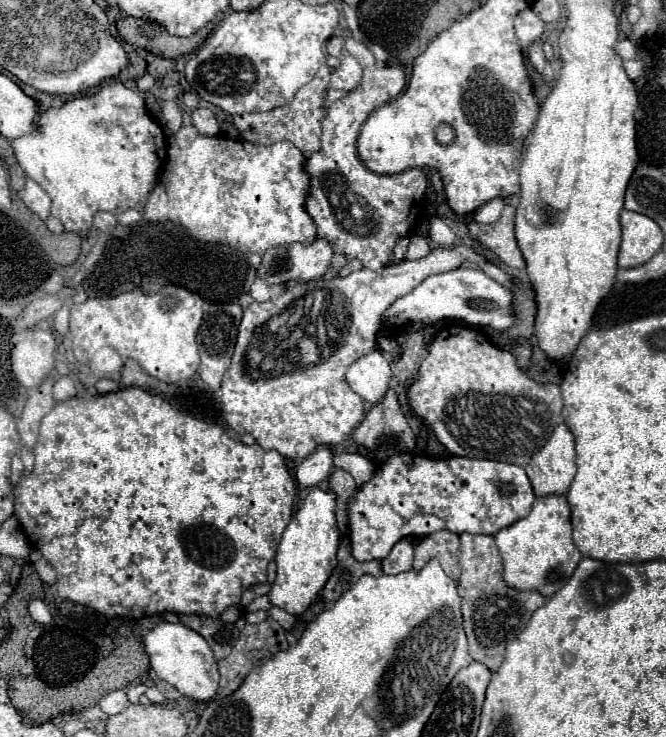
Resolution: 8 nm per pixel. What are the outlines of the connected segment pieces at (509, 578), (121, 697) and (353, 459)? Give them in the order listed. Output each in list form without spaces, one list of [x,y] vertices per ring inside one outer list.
[[[564,496],[538,498],[526,518],[514,522],[508,528],[502,528],[494,540],[502,558],[502,580],[510,588],[532,590],[544,598],[556,594],[568,582],[578,562],[582,560],[580,550],[572,542],[570,508]]]
[[[114,690],[114,692],[106,694],[106,696],[98,702],[98,706],[100,706],[100,710],[106,712],[108,716],[120,714],[120,712],[128,706],[128,698],[126,698],[124,690]]]
[[[334,454],[334,466],[346,470],[356,480],[358,486],[362,486],[374,472],[370,460],[366,460],[360,454]]]

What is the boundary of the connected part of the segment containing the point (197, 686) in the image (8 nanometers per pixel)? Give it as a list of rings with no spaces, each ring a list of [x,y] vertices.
[[[164,622],[146,634],[144,644],[154,672],[162,680],[172,684],[176,690],[180,690],[184,696],[198,702],[208,702],[216,696],[218,682],[220,682],[218,664],[216,664],[216,658],[212,656],[208,642],[198,632],[186,628],[184,624]]]

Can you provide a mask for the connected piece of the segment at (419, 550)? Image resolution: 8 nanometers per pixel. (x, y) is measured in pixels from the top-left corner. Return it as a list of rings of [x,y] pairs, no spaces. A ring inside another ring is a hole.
[[[436,532],[432,538],[424,538],[414,552],[414,572],[420,572],[428,560],[436,558],[442,566],[442,570],[458,582],[460,578],[460,538],[452,532]]]

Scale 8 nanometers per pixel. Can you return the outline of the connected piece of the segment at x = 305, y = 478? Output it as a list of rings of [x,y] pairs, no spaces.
[[[318,446],[318,450],[314,450],[314,454],[310,454],[308,458],[304,458],[298,468],[296,468],[296,480],[300,488],[314,488],[318,486],[322,480],[328,478],[328,474],[332,472],[332,454],[326,446]]]

